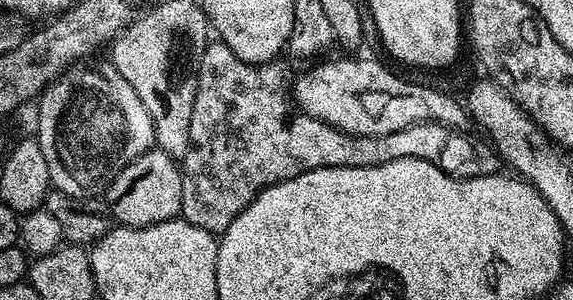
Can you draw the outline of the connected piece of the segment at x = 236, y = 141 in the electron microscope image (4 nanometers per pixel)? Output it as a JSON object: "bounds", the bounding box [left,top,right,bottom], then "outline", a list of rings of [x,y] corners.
{"bounds":[180,42,500,233],"outline":[[[210,42],[204,50],[198,71],[196,102],[192,106],[190,123],[190,149],[180,164],[180,216],[192,226],[200,226],[200,230],[224,233],[238,215],[262,195],[264,189],[273,188],[285,180],[297,180],[305,172],[317,168],[371,168],[397,160],[426,160],[429,164],[435,164],[439,172],[445,172],[447,177],[455,180],[493,177],[500,165],[498,153],[489,143],[481,144],[466,134],[462,130],[446,128],[443,124],[424,122],[387,136],[350,136],[323,120],[314,120],[307,112],[296,110],[288,95],[288,76],[286,80],[286,72],[278,62],[249,64],[236,58],[236,54],[232,54],[226,44]]]}

